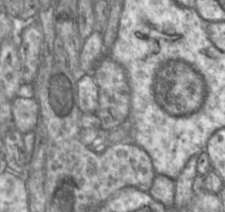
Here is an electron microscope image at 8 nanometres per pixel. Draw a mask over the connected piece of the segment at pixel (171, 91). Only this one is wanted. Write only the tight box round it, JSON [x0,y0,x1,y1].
[155,60,205,116]

